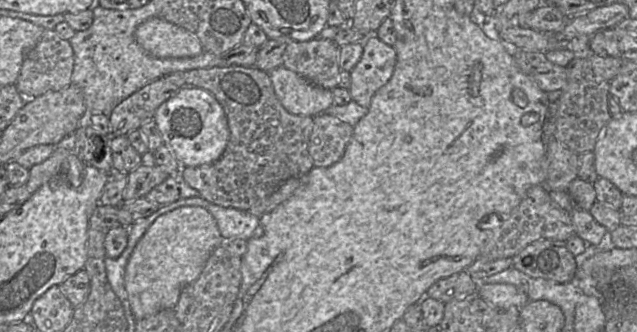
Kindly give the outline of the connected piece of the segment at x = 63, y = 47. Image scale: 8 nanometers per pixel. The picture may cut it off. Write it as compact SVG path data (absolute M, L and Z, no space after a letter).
M45 29L38 43L25 57L16 87L24 97L36 98L69 86L73 70L74 52L70 41L62 39L55 29Z

